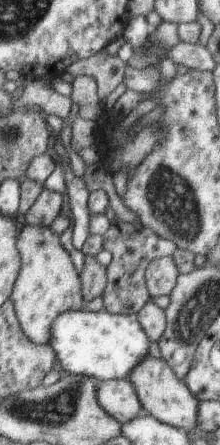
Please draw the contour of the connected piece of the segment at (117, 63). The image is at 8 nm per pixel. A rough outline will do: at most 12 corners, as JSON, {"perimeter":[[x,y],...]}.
{"perimeter":[[101,49],[65,72],[93,77],[100,103],[122,82],[126,62]]}

